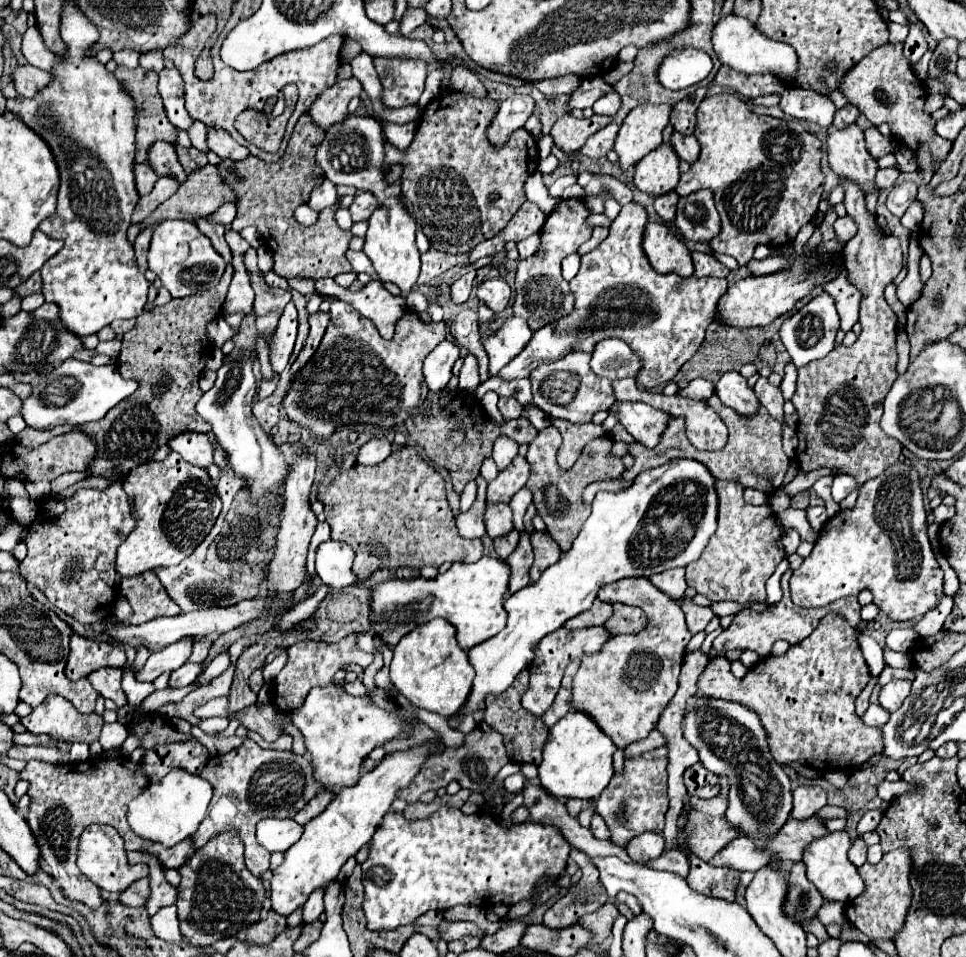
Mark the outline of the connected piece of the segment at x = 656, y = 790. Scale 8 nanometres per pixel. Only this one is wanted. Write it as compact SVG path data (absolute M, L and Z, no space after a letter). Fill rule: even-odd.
M659 747L653 749L649 753L643 753L639 757L631 757L625 759L625 771L623 775L615 773L611 783L605 787L603 795L599 795L597 799L597 813L605 819L605 823L609 825L611 831L611 841L625 847L625 843L643 833L643 831L663 831L663 823L665 823L665 813L669 809L669 797L667 797L667 747ZM625 805L625 813L627 813L627 823L619 823L617 821L617 811L619 807Z

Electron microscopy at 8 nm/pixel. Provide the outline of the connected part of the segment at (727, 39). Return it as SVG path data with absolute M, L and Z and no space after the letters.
M729 13L729 15L721 17L719 23L713 29L711 43L713 43L717 59L723 65L727 65L727 67L731 67L735 71L741 71L741 73L747 73L747 75L769 73L769 75L773 75L773 77L777 77L781 81L783 79L795 79L795 75L797 75L799 57L797 57L795 49L791 45L787 45L787 43L769 39L747 17L739 17L735 13Z

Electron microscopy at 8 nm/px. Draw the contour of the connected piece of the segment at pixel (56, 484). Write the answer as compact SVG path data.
M83 471L83 473L63 473L63 475L59 475L57 479L51 481L51 493L59 493L59 491L63 491L65 487L73 485L75 481L79 481L79 479L83 479L83 477L89 477L89 475L85 475L85 471Z

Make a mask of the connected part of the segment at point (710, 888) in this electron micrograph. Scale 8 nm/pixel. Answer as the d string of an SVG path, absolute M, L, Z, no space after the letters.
M685 827L677 835L677 845L683 849L683 853L689 859L691 869L687 875L687 883L695 891L701 891L701 893L713 895L713 897L721 897L721 899L729 899L729 901L735 899L741 871L731 871L731 867L711 867L709 863L705 863L697 855L693 855L687 847Z

